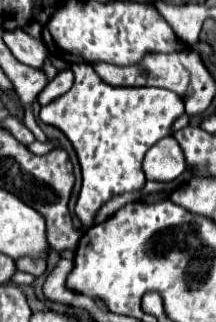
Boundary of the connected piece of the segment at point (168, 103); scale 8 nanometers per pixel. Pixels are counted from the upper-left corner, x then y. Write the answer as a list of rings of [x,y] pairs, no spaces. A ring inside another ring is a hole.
[[[72,65],[74,85],[68,93],[48,103],[40,111],[40,119],[60,127],[72,141],[80,167],[82,189],[76,203],[76,215],[84,229],[94,225],[96,213],[112,197],[122,193],[140,193],[146,185],[142,171],[144,153],[162,137],[172,135],[172,123],[184,114],[182,97],[160,87],[112,87],[108,85],[108,101],[98,101],[102,95],[102,79],[92,65]]]

